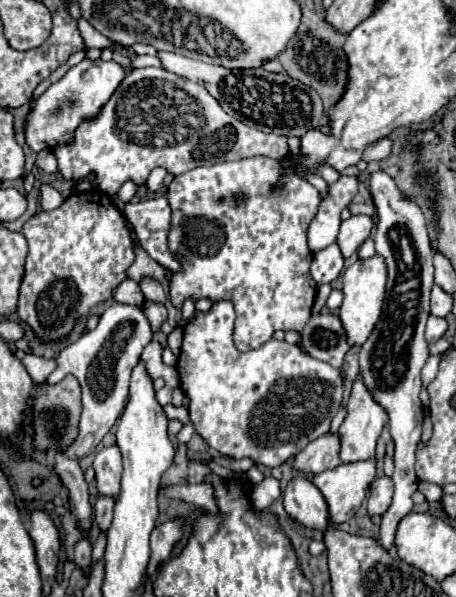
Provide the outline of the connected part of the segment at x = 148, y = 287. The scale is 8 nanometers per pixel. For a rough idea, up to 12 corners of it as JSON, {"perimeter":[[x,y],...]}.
{"perimeter":[[151,279],[141,281],[145,299],[165,303],[163,287]]}

